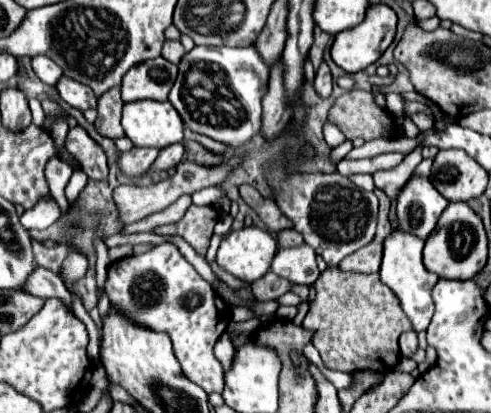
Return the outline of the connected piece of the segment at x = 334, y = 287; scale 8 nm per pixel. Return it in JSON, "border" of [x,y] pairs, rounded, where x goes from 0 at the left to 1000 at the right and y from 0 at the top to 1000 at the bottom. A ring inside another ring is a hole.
{"border":[[[664,649],[640,697],[644,722],[615,789],[635,804],[635,833],[652,852],[660,886],[692,901],[798,901],[815,872],[811,818],[819,804],[839,799],[839,785],[819,755],[811,717],[774,683],[774,668]]]}

